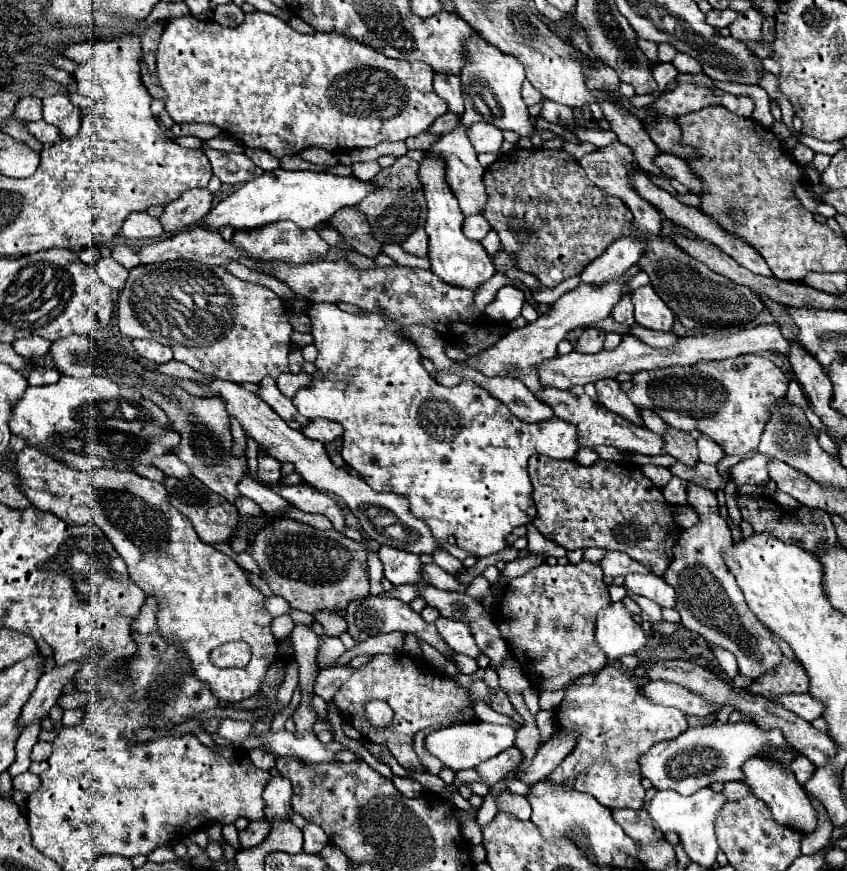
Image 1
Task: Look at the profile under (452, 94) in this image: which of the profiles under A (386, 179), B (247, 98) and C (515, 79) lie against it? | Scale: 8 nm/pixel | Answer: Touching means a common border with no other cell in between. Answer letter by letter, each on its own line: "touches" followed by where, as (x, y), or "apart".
A: apart
B: touches (439, 95)
C: touches (461, 96)

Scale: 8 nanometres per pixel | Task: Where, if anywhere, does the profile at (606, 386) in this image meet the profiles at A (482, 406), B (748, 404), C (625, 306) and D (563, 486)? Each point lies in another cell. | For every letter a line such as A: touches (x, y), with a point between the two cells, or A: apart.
A: apart
B: touches (630, 400)
C: apart
D: apart

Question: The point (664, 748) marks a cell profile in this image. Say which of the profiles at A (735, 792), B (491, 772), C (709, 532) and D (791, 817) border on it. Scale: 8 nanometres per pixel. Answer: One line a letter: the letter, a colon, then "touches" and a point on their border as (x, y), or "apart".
A: touches (731, 780)
B: apart
C: apart
D: touches (762, 757)

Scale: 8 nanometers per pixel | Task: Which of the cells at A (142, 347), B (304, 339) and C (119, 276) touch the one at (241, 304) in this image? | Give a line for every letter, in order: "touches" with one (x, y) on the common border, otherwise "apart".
A: touches (159, 342)
B: touches (290, 340)
C: touches (126, 282)

